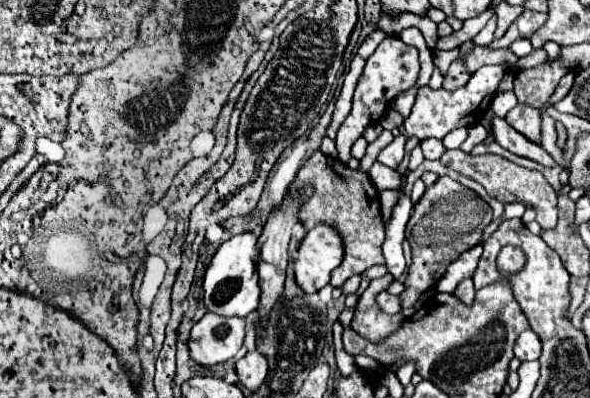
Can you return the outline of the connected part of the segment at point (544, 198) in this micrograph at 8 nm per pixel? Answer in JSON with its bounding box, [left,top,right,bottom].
[440,149,558,229]

